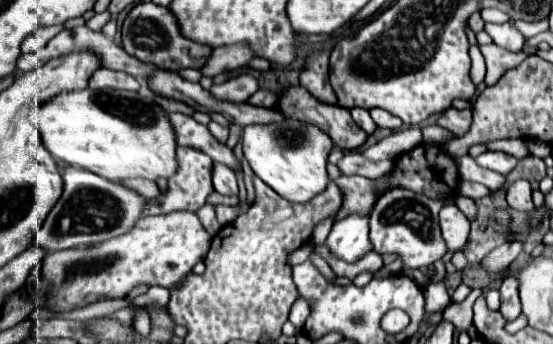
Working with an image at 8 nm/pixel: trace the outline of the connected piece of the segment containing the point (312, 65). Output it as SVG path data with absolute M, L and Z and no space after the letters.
M320 51L308 57L306 69L300 75L300 85L318 101L322 103L332 103L336 105L336 93L332 91L328 83L328 53Z

